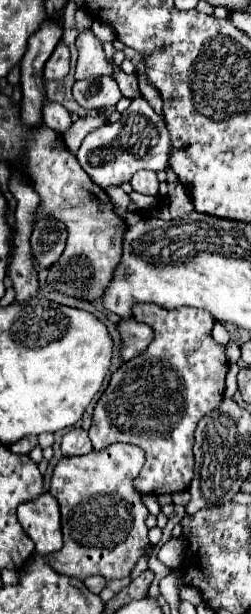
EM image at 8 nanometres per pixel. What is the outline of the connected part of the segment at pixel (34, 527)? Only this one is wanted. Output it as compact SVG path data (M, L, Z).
M43 493L37 499L25 501L17 507L19 523L25 533L33 539L35 551L39 555L49 555L59 551L61 543L61 523L59 505L51 493Z

